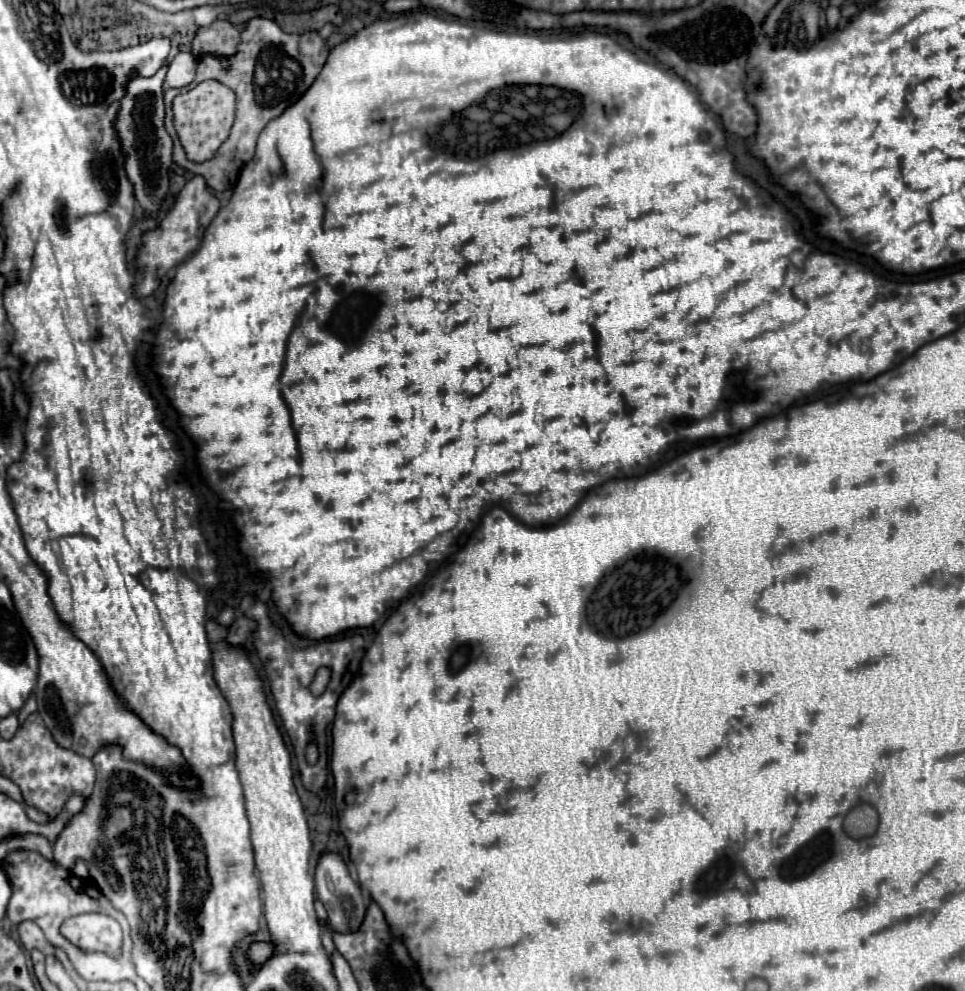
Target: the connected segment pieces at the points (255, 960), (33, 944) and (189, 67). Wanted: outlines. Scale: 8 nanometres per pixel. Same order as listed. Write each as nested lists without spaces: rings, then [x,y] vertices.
[[[252,941],[246,949],[246,961],[250,963],[250,973],[258,973],[260,967],[276,955],[276,943],[274,941]]]
[[[22,921],[18,925],[18,935],[20,935],[20,941],[22,945],[32,951],[32,949],[40,949],[44,955],[56,955],[56,949],[46,941],[42,929],[32,923],[32,921]]]
[[[178,53],[168,67],[164,89],[170,89],[170,87],[182,89],[182,87],[190,85],[194,81],[194,77],[196,77],[194,55],[192,53]]]

